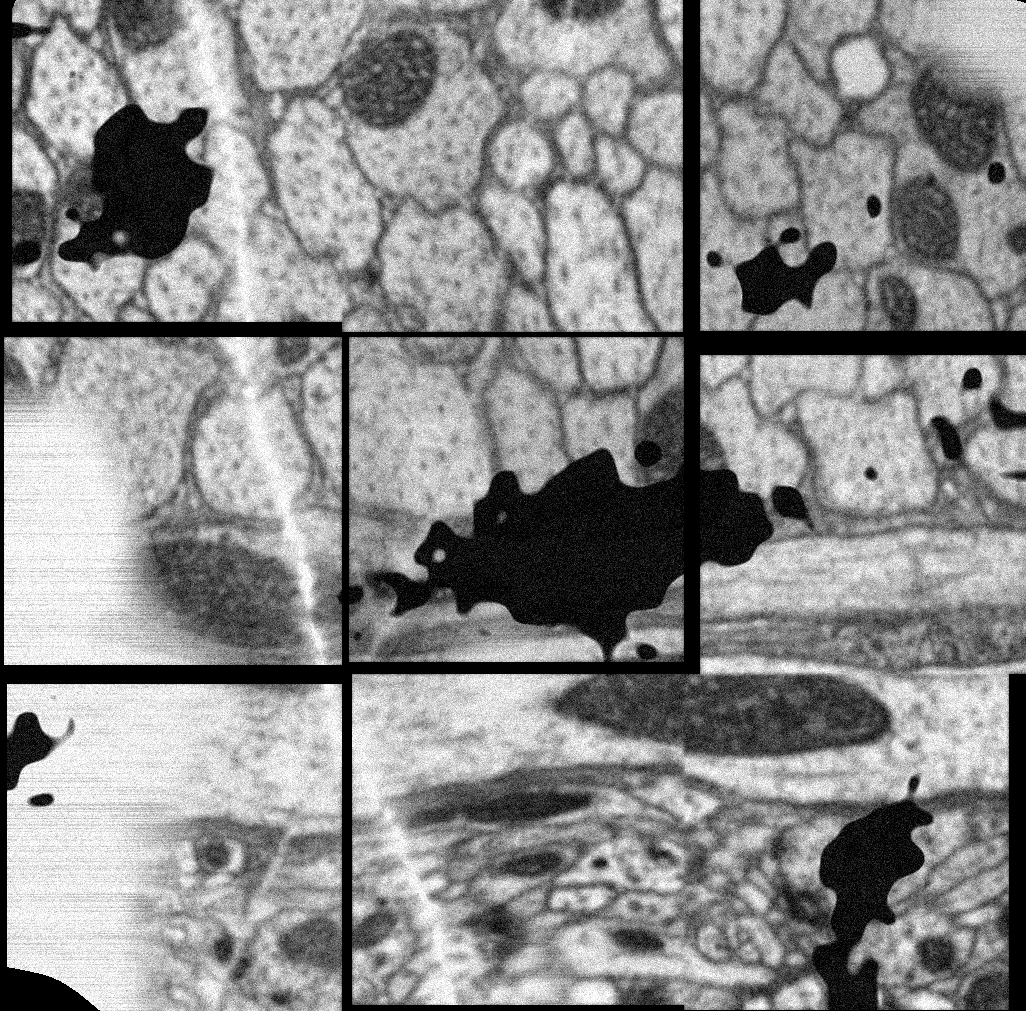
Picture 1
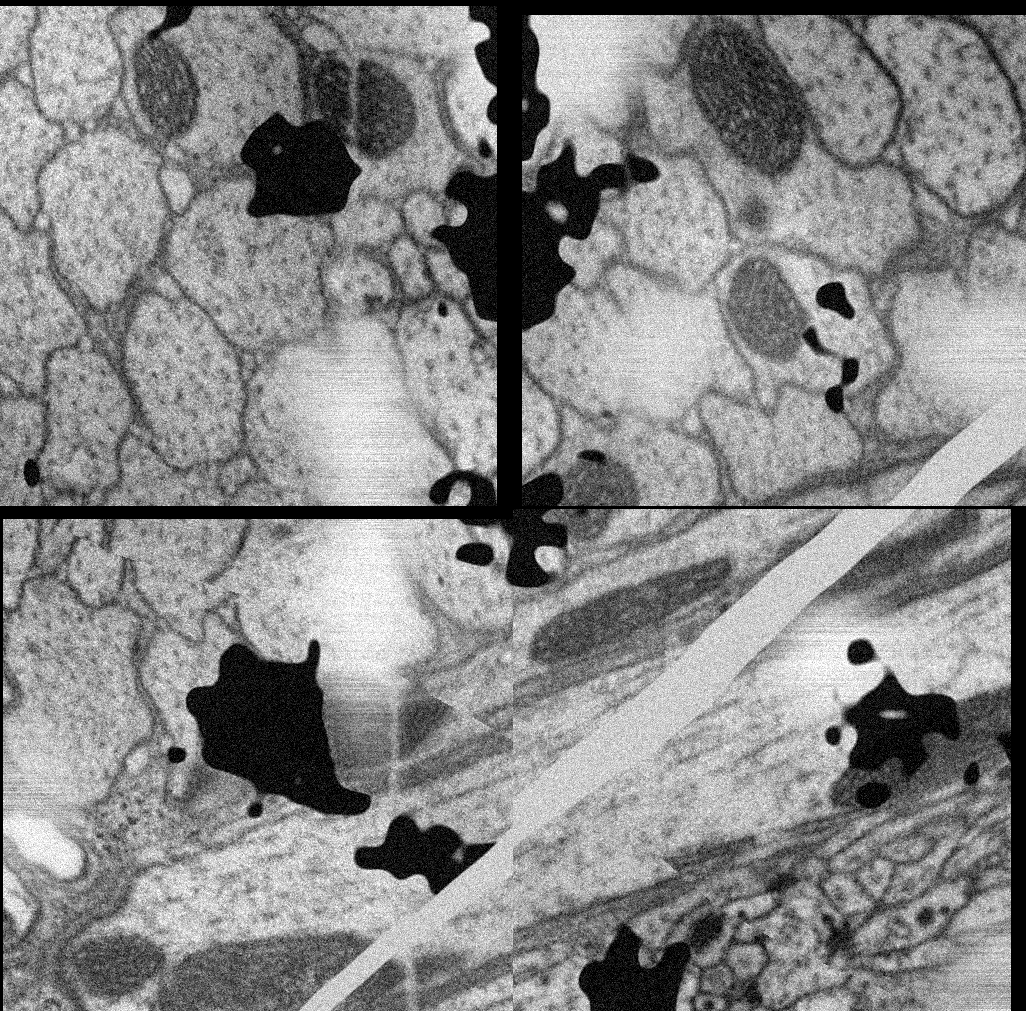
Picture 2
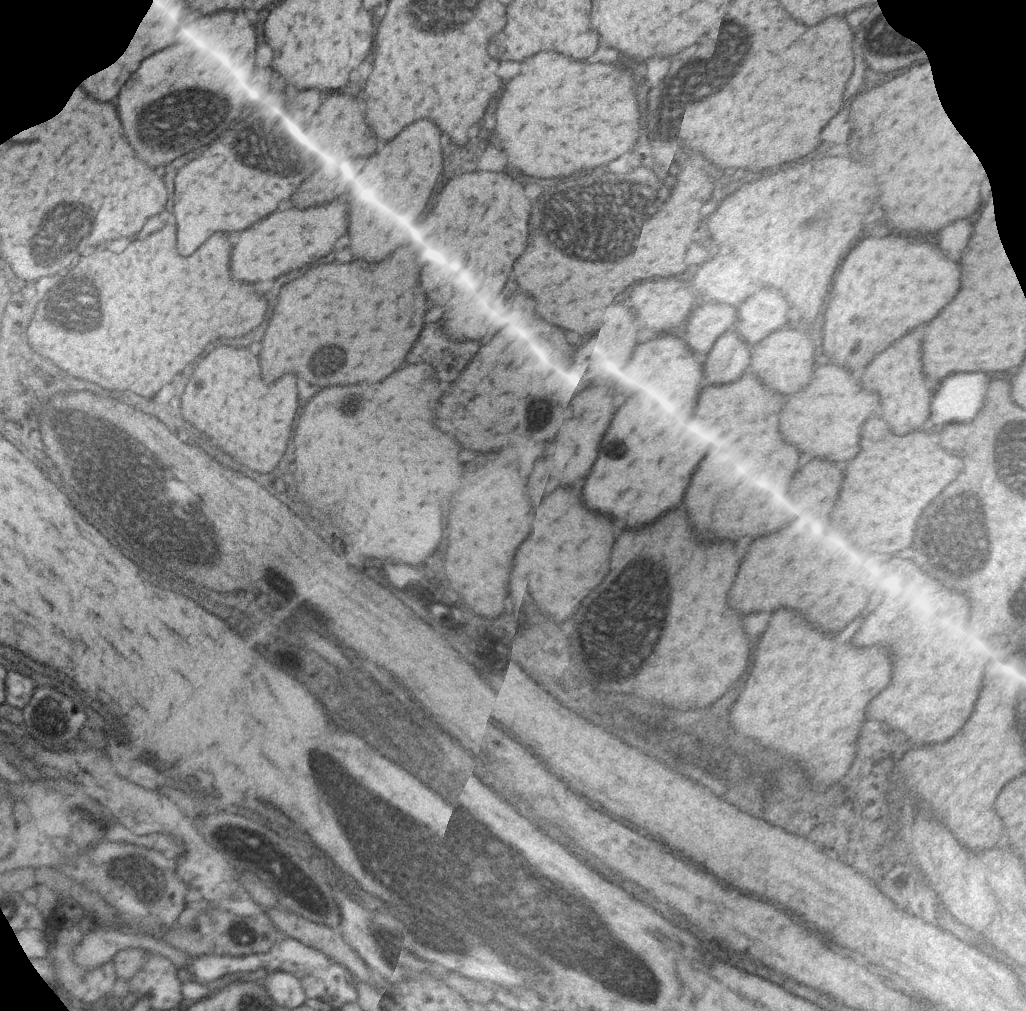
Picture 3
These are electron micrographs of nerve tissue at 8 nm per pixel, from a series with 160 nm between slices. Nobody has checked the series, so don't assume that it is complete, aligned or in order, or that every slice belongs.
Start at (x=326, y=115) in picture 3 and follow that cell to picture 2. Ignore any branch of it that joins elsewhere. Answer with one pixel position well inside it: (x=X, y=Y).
(x=14, y=431)

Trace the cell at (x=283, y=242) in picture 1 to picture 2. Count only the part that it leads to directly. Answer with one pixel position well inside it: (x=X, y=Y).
(x=177, y=531)

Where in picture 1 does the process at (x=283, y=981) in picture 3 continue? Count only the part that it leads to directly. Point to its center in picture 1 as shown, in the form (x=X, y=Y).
(x=590, y=900)

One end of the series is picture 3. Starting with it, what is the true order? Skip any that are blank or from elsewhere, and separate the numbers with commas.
3, 1, 2

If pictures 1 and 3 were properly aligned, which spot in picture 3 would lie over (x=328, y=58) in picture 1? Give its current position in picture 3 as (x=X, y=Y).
(x=544, y=176)

